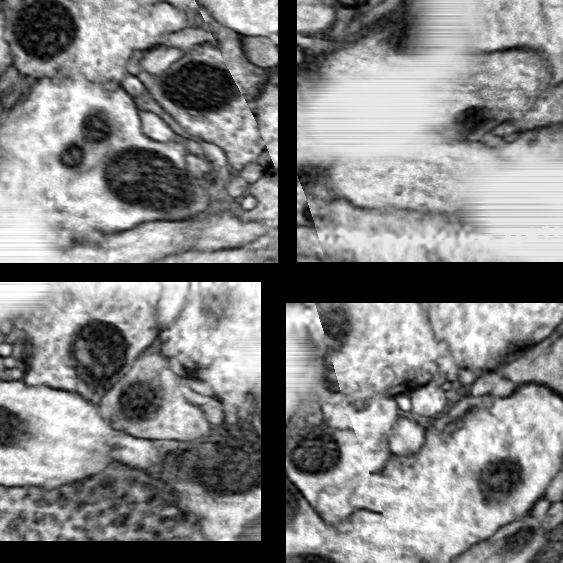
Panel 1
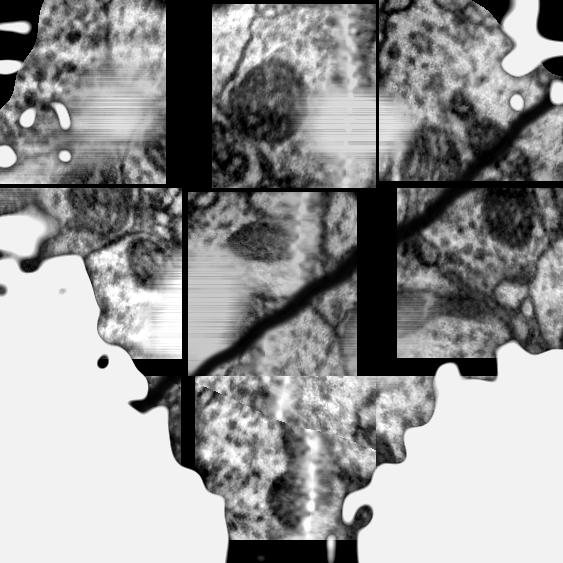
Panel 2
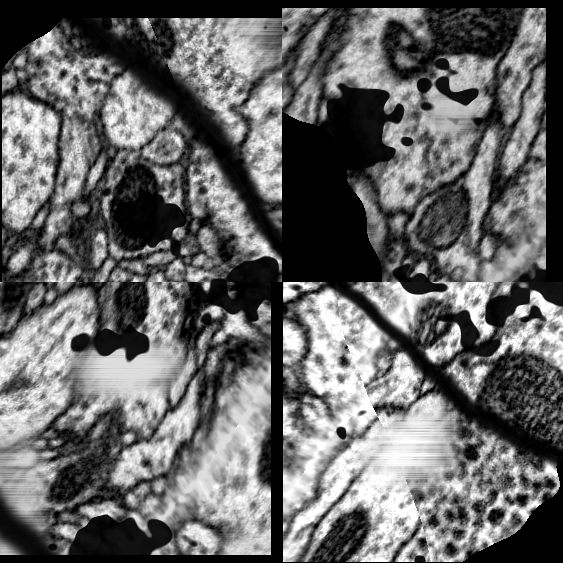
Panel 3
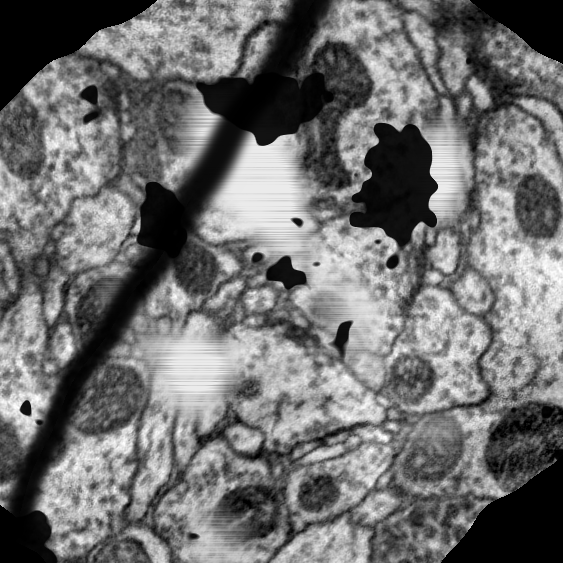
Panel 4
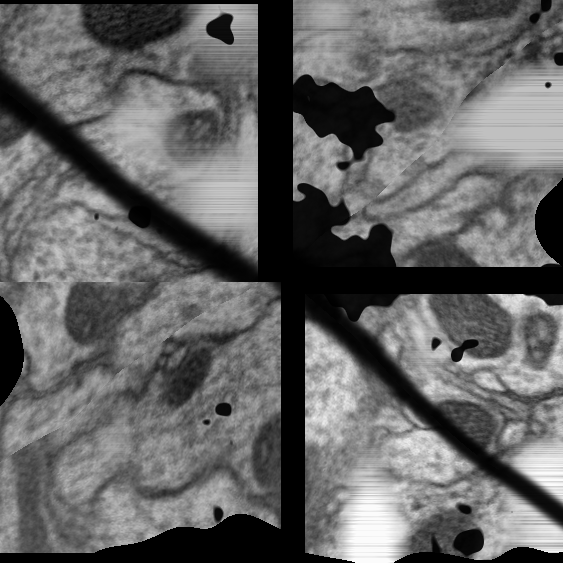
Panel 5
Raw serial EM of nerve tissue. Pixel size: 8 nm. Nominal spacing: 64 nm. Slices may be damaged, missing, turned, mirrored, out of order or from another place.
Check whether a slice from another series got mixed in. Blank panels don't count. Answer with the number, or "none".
none

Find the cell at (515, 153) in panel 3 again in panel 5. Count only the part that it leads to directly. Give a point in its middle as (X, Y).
(431, 184)

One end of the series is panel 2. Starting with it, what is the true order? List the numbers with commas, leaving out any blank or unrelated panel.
2, 1, 4, 5, 3

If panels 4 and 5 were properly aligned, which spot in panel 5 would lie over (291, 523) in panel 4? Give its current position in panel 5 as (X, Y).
(401, 61)

